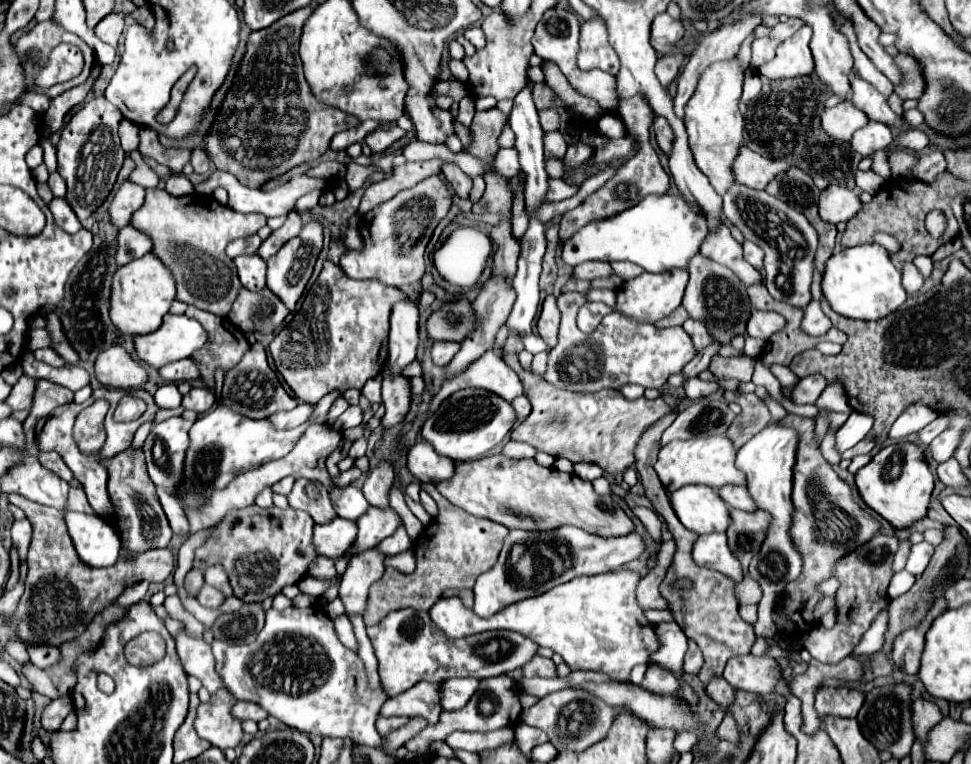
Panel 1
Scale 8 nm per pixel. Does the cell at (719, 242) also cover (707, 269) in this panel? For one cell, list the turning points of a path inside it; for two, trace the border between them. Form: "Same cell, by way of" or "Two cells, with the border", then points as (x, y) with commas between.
Two cells, with the border (700, 253), (732, 270), (733, 274), (748, 289)

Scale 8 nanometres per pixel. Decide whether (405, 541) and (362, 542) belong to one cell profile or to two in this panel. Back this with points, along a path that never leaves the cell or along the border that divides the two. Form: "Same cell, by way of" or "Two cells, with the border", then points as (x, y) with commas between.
Two cells, with the border (377, 547), (402, 525)

